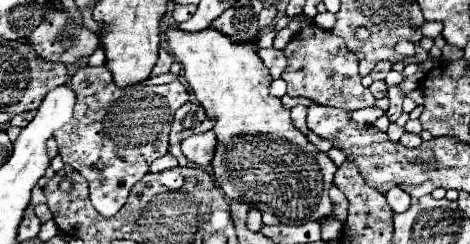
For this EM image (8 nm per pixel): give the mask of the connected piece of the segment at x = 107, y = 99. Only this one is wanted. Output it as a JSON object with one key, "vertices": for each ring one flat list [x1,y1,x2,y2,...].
{"vertices":[[85,65,81,67,73,77,71,77,73,91,77,93,77,109,73,113,73,119,63,125,57,133,53,133,53,139,59,145,59,155,65,165,71,165,75,171,79,171,87,183,89,183,89,199,93,207,105,215,111,217,115,215,127,201,127,195,131,187,149,171,149,165,157,159,163,157,169,149,169,129,173,123,175,111,189,101,189,91,183,87,181,81,171,81,167,85,127,85,127,87,117,87,113,81,113,75,105,65,91,67]]}

